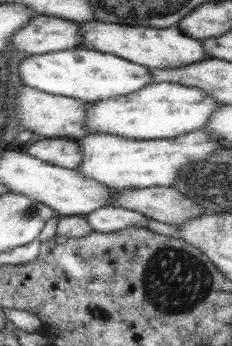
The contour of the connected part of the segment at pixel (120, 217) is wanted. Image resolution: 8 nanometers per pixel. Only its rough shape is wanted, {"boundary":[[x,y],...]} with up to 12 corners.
{"boundary":[[112,204],[84,216],[96,232],[145,227],[146,217]]}

